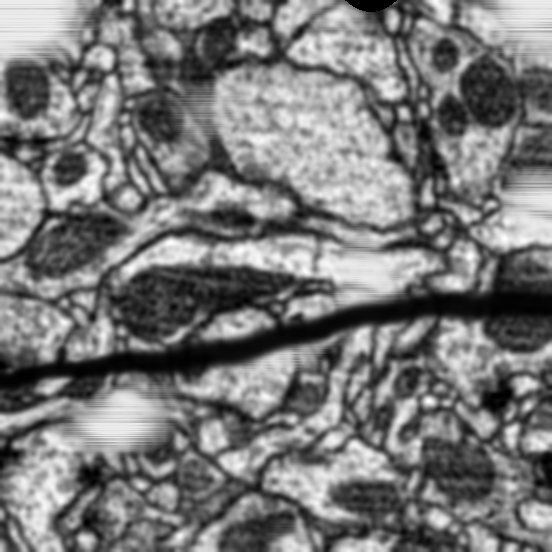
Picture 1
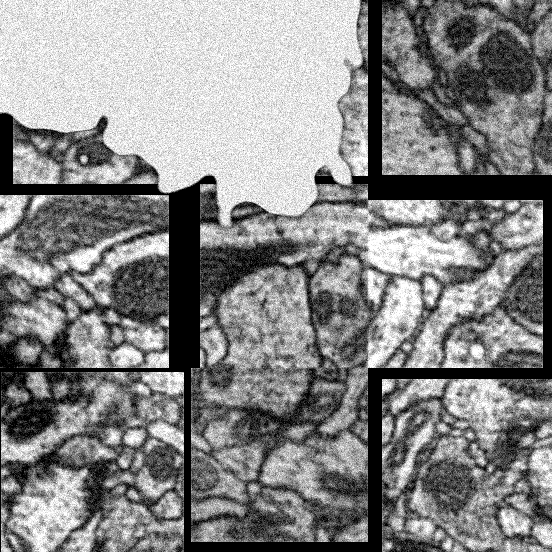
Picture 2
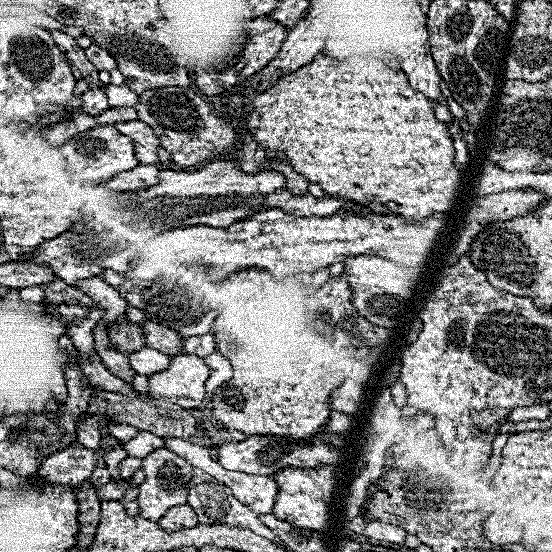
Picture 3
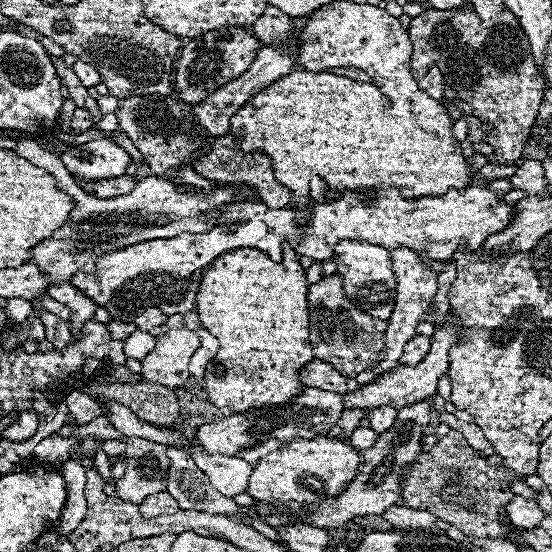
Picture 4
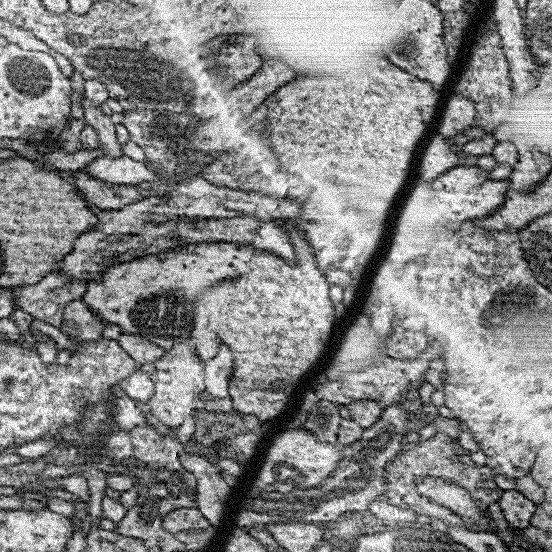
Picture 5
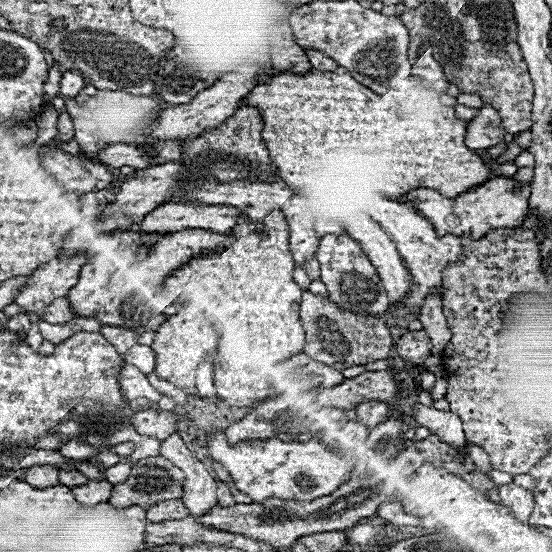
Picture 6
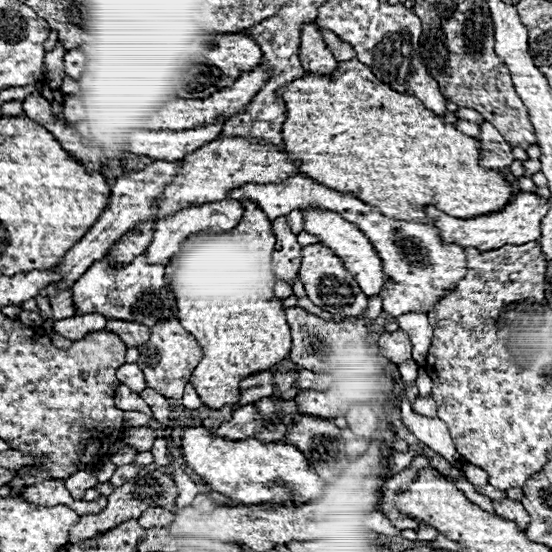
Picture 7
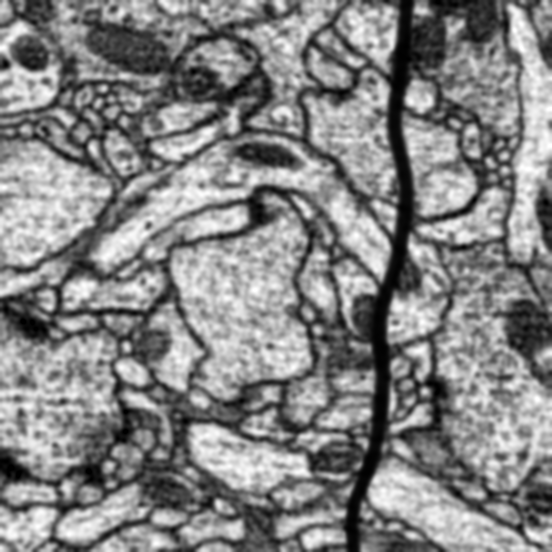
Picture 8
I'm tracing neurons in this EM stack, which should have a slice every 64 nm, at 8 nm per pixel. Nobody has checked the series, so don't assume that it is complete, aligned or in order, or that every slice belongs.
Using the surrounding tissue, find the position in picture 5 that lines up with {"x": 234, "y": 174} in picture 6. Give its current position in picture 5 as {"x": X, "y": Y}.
{"x": 260, "y": 190}

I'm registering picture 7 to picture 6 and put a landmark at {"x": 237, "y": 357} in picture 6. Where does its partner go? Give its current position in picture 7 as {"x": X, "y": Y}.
{"x": 215, "y": 368}

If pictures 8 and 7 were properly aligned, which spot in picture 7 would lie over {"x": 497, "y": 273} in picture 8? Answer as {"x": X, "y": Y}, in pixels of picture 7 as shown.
{"x": 516, "y": 273}

